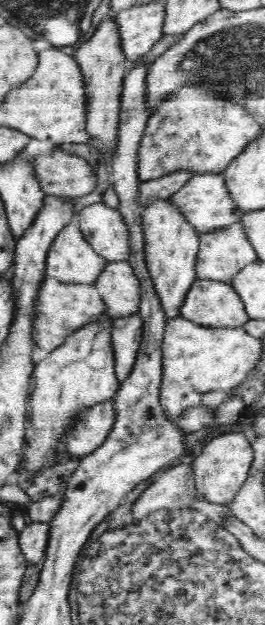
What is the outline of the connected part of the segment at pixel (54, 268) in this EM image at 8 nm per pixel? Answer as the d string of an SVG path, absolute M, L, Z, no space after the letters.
M76 222L64 225L46 254L45 274L63 282L93 284L107 261L84 238Z

